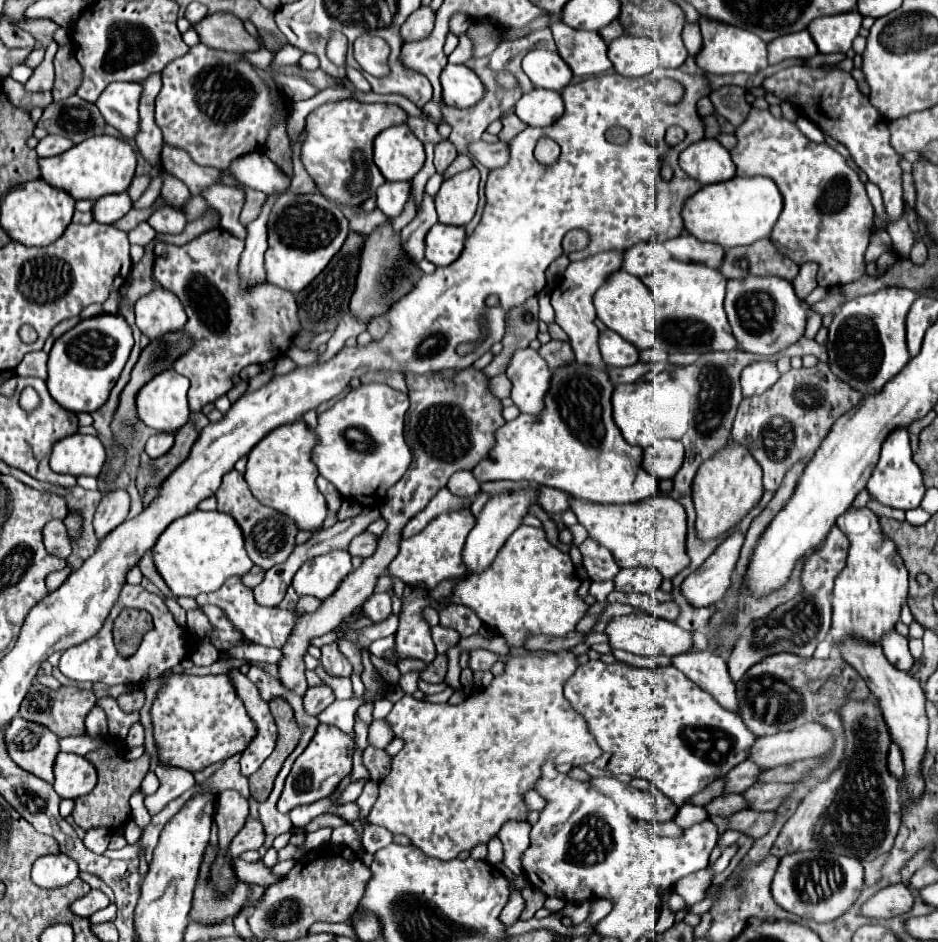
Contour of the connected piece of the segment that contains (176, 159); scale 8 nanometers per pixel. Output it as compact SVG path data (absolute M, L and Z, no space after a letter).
M169 145L163 147L161 163L163 163L163 169L169 171L171 175L177 175L193 195L201 195L201 189L205 185L215 185L223 177L223 171L217 171L211 167L199 167L187 157L185 151L171 149Z

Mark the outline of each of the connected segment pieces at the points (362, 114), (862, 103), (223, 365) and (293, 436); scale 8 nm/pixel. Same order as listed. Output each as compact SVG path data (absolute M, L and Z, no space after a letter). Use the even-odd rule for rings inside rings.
M355 99L325 103L307 119L307 139L303 143L301 161L315 179L319 193L339 205L361 205L375 189L385 183L381 171L373 163L373 139L393 125L405 125L409 115L391 103L359 103Z
M793 65L767 77L763 81L763 89L777 95L781 101L789 101L793 107L797 105L799 113L803 113L827 137L847 147L853 161L867 173L869 181L881 189L889 223L895 223L903 215L905 201L901 187L903 171L899 167L901 155L897 155L889 143L887 119L881 113L877 113L877 109L869 103L867 97L859 93L857 81L851 77L849 71Z
M220 227L201 233L181 247L167 243L155 245L153 277L163 289L179 297L189 317L185 333L191 337L191 347L173 363L173 369L191 381L189 407L193 413L225 395L231 389L231 377L243 367L283 357L295 333L301 329L295 295L291 291L265 283L249 293L241 293L237 263L243 245L241 239ZM189 251L195 251L195 259Z
M305 421L281 425L251 449L245 471L245 481L253 497L275 511L289 515L299 527L323 527L323 519L327 517L325 497L315 485L319 475L311 461L311 451L315 445L317 435L307 427Z

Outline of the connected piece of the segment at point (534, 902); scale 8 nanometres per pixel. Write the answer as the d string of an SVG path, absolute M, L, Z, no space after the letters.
M527 885L527 887L521 891L521 895L523 895L523 899L525 899L525 909L523 909L523 913L519 915L519 919L521 919L521 921L527 921L527 919L531 919L531 917L535 915L537 909L543 907L545 895L543 895L539 889L533 889L531 885Z

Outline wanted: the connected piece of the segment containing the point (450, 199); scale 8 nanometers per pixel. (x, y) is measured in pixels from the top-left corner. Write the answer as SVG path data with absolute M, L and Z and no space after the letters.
M471 167L443 181L435 195L435 207L439 221L445 225L467 225L477 209L479 171Z

